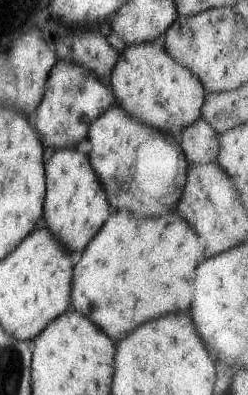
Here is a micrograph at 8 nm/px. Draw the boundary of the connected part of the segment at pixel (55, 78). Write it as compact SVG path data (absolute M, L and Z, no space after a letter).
M58 59L46 80L46 90L42 102L34 112L36 120L33 125L48 153L58 148L77 148L87 138L91 123L114 104L114 92L110 85L104 86L100 78L96 78L79 64Z

